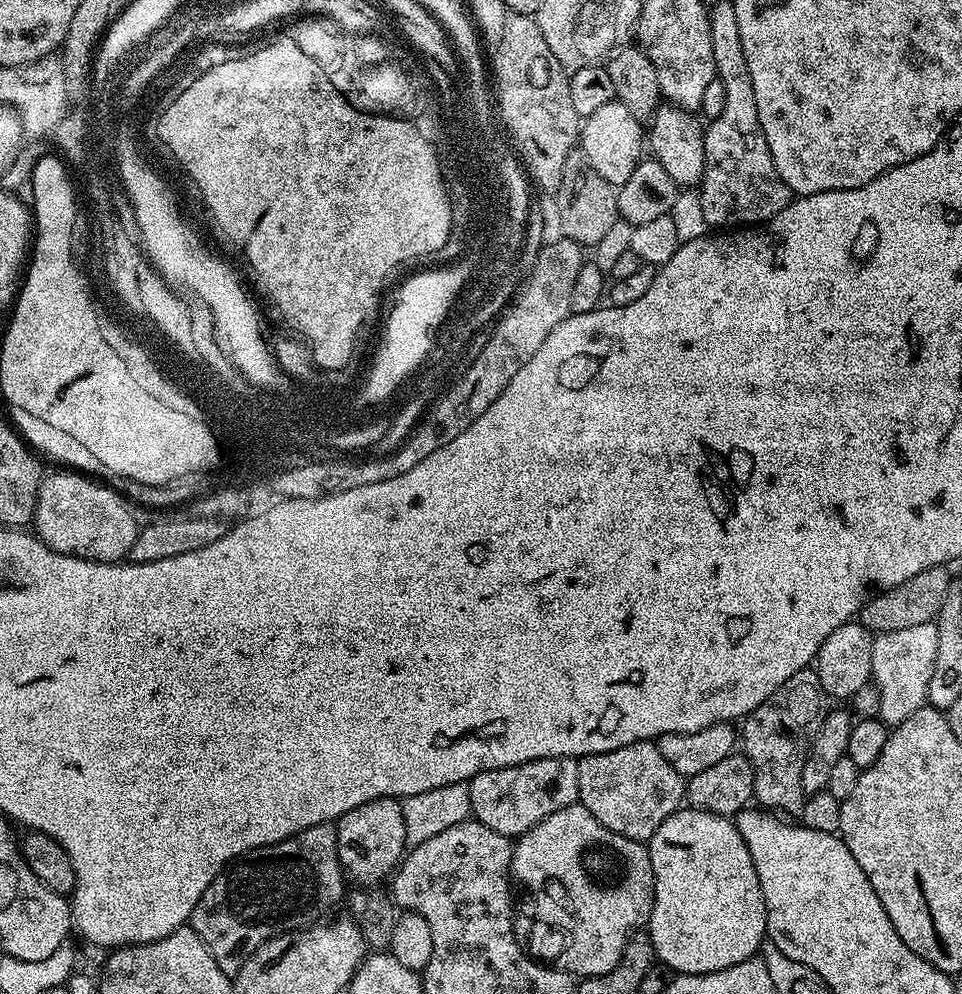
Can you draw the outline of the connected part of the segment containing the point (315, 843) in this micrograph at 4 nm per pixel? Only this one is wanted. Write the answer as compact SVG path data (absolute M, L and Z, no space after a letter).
M335 823L310 826L310 830L282 842L250 850L222 869L206 886L206 894L198 898L190 926L218 962L218 970L234 978L254 950L270 938L303 930L331 917L344 900L344 884Z

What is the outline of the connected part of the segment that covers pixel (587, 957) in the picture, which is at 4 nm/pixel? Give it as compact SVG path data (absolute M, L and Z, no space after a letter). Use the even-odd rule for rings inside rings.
M579 802L550 814L545 820L538 822L538 826L534 826L515 841L512 850L510 876L519 887L520 884L524 887L524 909L521 912L519 909L514 920L516 937L524 945L532 959L541 961L553 968L558 968L560 971L569 973L576 978L597 976L614 970L614 966L618 966L618 958L622 958L622 950L626 946L628 937L633 932L645 927L645 918L648 917L654 906L654 882L656 879L654 878L654 870L650 866L650 854L647 847L641 841L622 838L622 834L614 834L610 830L606 830L606 826L602 826L602 822L598 822L598 818L594 818L594 814L590 814L590 810L586 810L584 805ZM630 908L640 916L628 916L628 909Z

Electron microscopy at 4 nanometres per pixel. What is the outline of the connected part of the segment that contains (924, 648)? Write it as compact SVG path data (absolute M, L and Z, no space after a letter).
M935 623L906 626L906 630L879 633L872 641L872 678L880 695L879 719L888 726L906 722L914 710L928 704L930 674L938 654L938 630Z

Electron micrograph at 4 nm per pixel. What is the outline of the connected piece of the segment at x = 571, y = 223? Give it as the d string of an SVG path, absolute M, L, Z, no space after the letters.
M573 150L566 158L564 180L555 189L556 220L560 223L559 235L581 246L595 246L609 232L610 226L620 219L617 189L598 170L594 170L584 159L583 152Z

